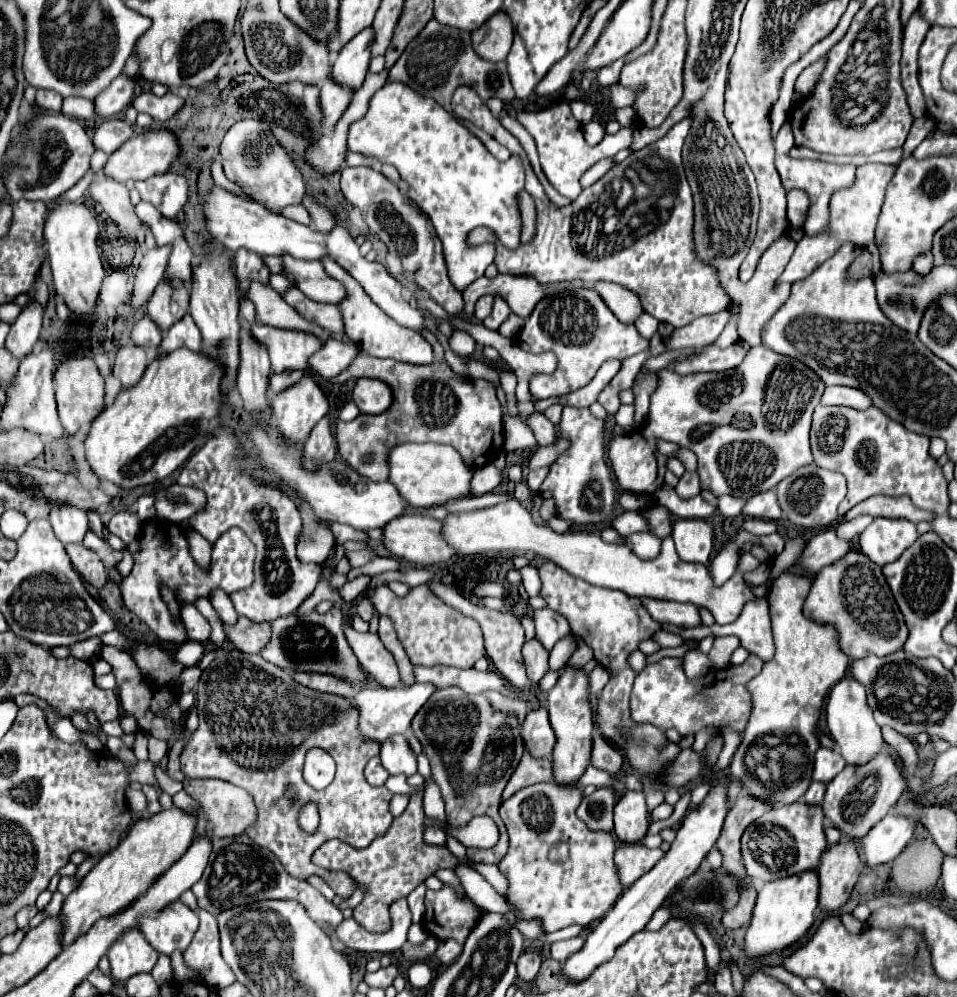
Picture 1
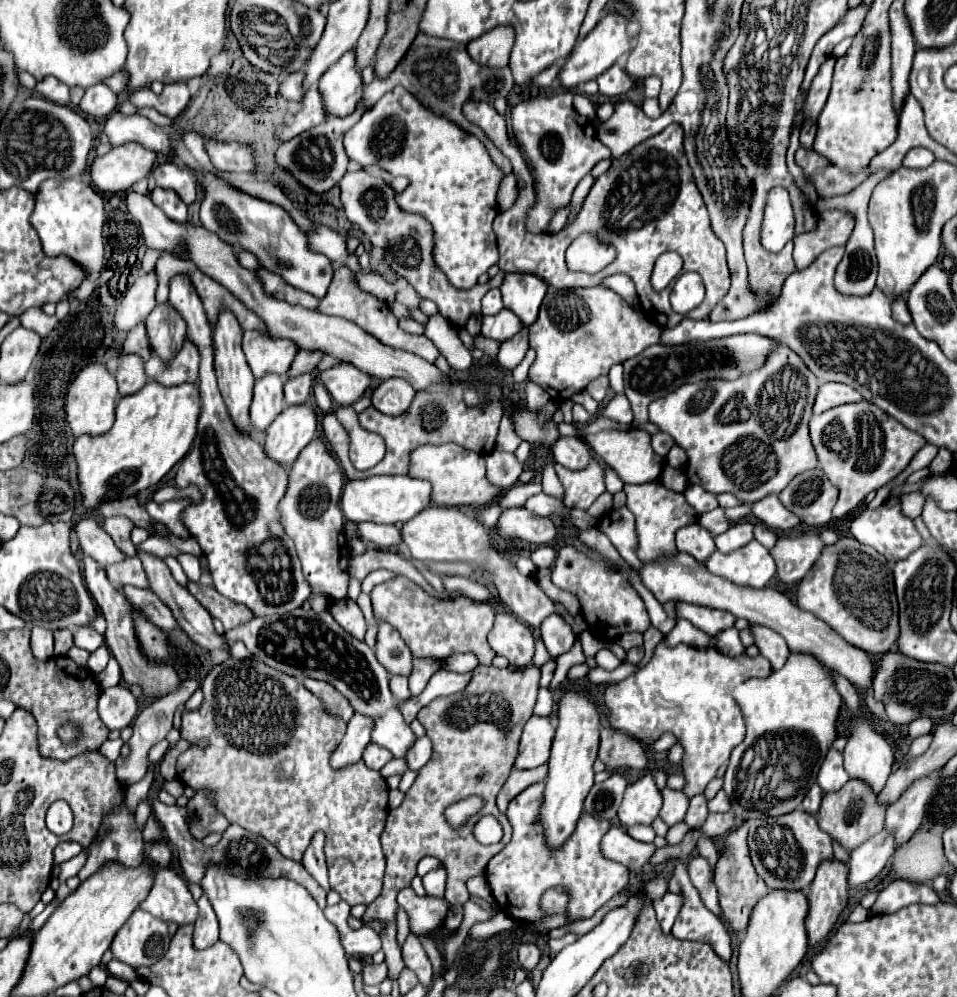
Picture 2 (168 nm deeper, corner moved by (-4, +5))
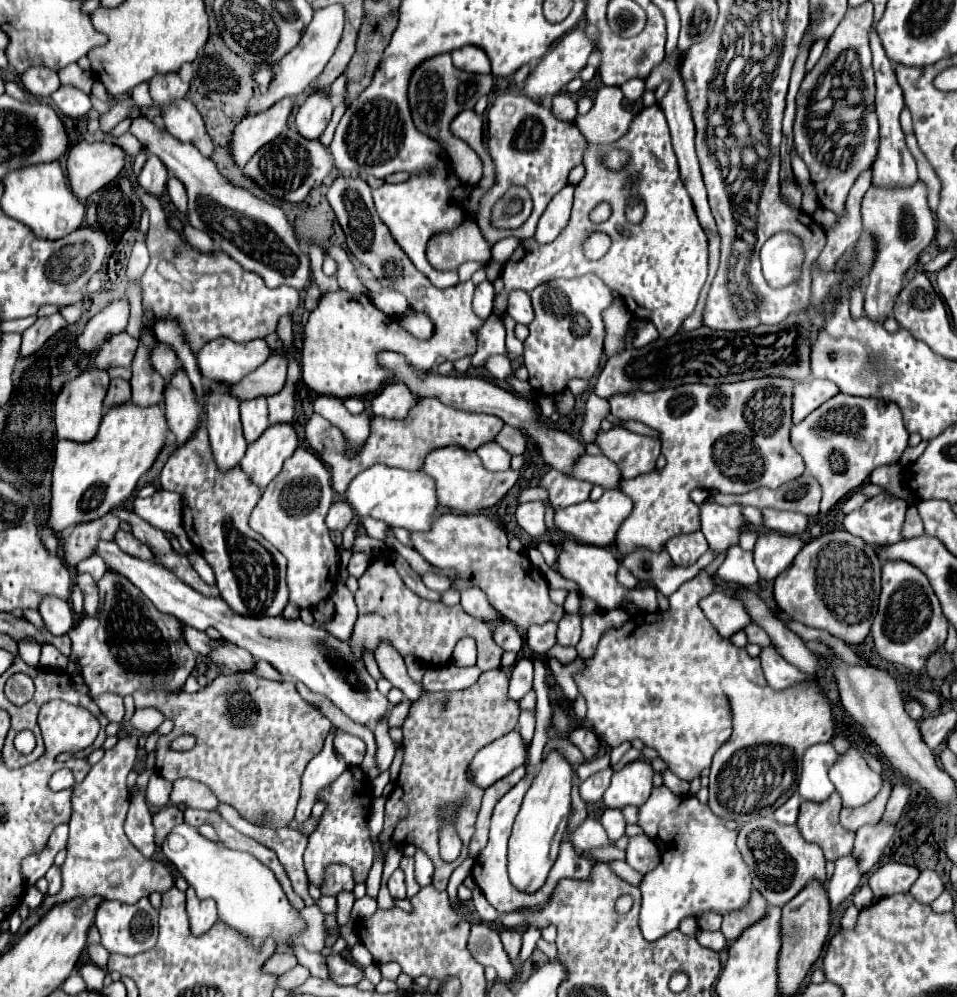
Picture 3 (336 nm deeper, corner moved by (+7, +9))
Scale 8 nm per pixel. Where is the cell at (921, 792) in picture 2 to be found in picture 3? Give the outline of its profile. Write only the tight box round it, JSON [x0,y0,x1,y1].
[851,822,895,874]

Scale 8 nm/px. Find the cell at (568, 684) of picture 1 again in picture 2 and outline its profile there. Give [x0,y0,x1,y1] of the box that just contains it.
[542,690,600,846]

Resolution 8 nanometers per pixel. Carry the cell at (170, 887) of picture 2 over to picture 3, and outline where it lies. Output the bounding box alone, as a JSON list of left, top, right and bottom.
[29,736,173,924]

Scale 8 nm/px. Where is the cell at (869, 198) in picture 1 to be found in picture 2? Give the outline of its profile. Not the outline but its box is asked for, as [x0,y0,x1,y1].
[794,210,856,270]

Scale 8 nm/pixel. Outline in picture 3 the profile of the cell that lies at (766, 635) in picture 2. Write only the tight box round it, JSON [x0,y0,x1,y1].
[761,648,817,690]

